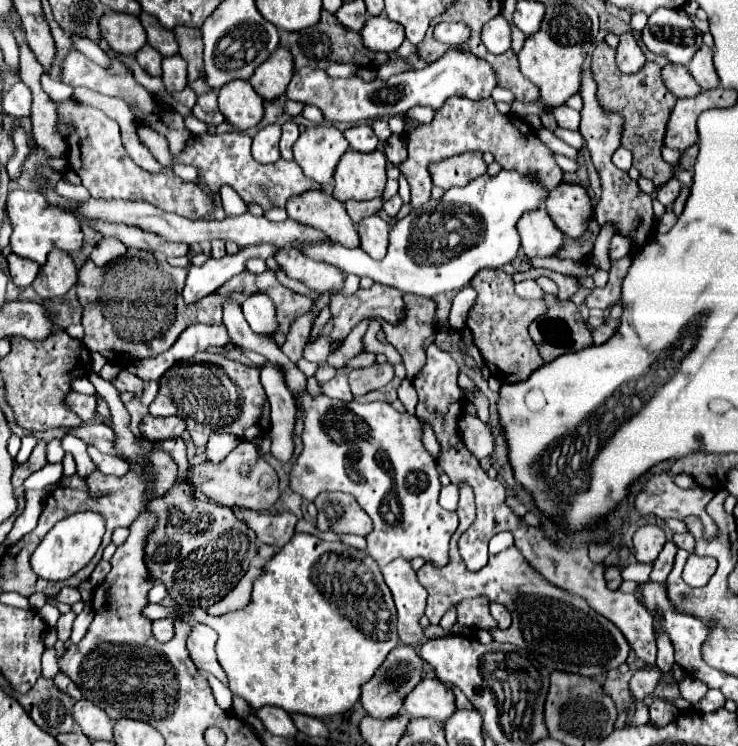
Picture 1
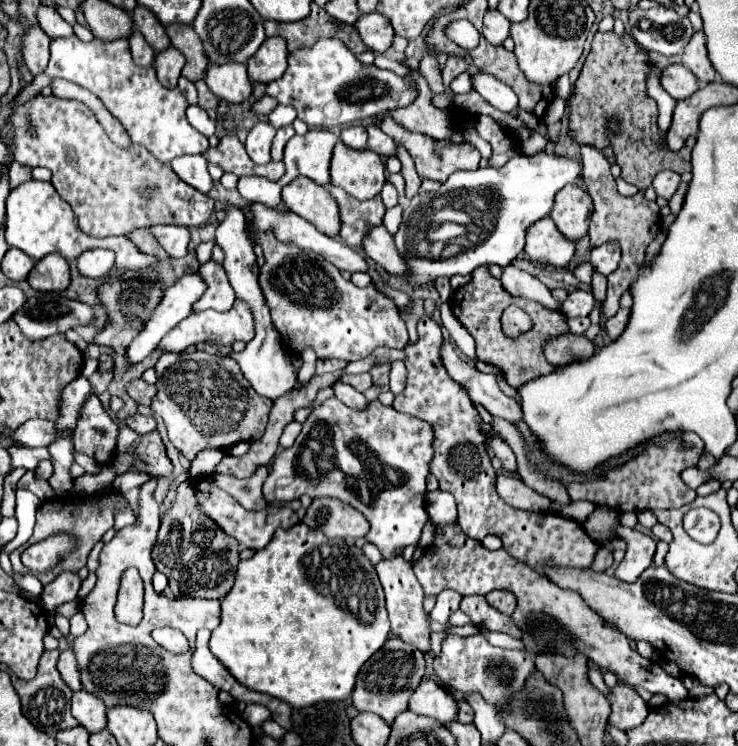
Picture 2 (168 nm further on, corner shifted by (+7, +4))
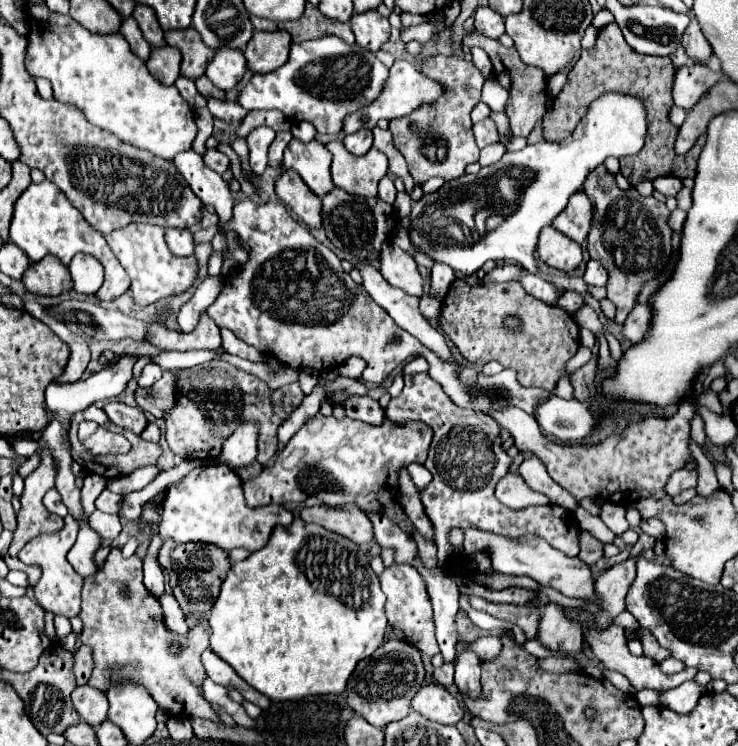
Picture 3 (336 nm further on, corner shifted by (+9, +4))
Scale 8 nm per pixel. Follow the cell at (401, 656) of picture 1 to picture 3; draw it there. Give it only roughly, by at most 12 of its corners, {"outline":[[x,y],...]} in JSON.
{"outline":[[387,640],[347,682],[347,704],[385,728],[423,686],[419,650]]}

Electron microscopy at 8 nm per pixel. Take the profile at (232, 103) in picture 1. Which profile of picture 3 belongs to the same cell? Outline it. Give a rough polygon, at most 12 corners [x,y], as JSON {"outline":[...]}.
{"outline":[[221,46],[207,66],[209,80],[231,90],[243,78],[245,56]]}

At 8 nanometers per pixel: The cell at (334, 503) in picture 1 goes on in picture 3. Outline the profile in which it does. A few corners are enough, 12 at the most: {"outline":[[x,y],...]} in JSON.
{"outline":[[355,504],[303,508],[301,518],[369,544],[371,520]]}

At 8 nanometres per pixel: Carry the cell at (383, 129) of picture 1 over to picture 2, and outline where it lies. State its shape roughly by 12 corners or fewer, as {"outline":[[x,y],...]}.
{"outline":[[369,124],[367,148],[387,158],[395,156],[395,140],[377,124]]}

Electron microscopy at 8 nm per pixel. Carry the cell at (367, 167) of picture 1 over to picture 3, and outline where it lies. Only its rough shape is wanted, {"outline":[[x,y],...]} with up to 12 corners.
{"outline":[[329,142],[335,186],[355,196],[377,196],[387,174],[383,152],[355,156]]}

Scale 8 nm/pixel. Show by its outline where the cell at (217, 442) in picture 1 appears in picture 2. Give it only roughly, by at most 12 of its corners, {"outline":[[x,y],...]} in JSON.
{"outline":[[201,450],[191,462],[191,478],[213,474],[225,450]]}

